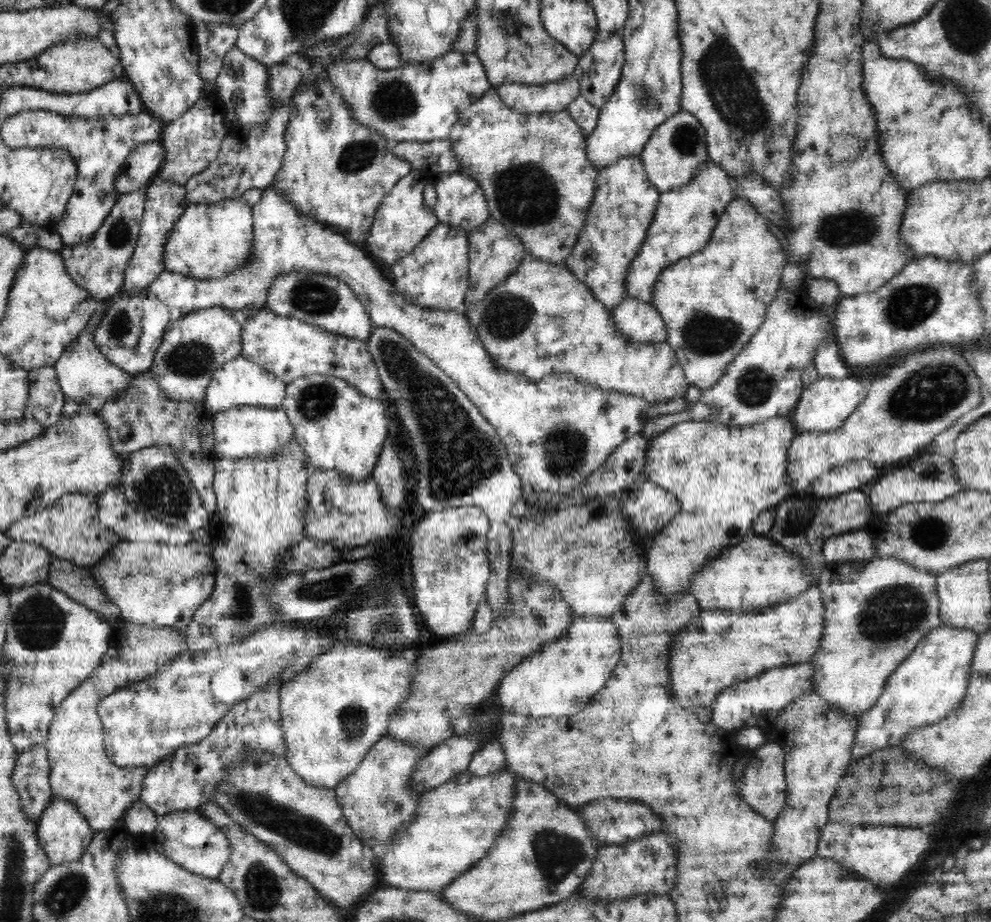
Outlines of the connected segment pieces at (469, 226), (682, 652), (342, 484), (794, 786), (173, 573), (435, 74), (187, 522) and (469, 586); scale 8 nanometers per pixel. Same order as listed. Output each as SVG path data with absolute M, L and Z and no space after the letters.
M442 172L432 176L431 183L437 192L433 209L440 223L462 227L469 233L491 218L484 191L471 176Z
M818 587L810 588L788 602L761 608L751 615L702 609L701 615L687 629L679 632L673 642L669 660L670 680L666 690L684 708L711 707L725 688L752 680L775 668L811 662L820 650L825 624L825 606Z
M311 469L310 477L307 480L307 509L305 514L305 536L308 538L325 541L342 550L353 549L371 543L384 542L390 537L394 537L394 534L402 527L402 517L400 507L392 508L385 503L381 488L372 475L362 482L352 482L350 477L340 475L338 478L338 471Z
M818 693L802 696L795 700L788 709L782 711L777 718L774 740L779 743L785 754L785 777L787 783L787 803L780 818L775 821L773 838L774 853L781 862L791 868L798 868L814 854L817 854L818 838L826 822L829 821L829 804L838 790L838 785L849 767L853 756L852 747L859 725L859 717L846 714L834 708Z
M121 540L96 566L90 568L90 571L107 598L119 608L121 620L158 627L176 627L183 631L190 624L198 607L208 600L214 590L216 565L210 540L191 540L190 544L182 545Z
M450 52L430 62L406 62L390 70L376 69L364 58L341 58L326 69L353 117L396 143L448 139L459 113L491 87L476 53Z
M148 447L129 453L123 466L121 490L128 502L138 510L172 526L187 528L190 532L207 527L212 512L204 508L203 500L194 488L188 471L172 450Z
M462 504L427 513L411 532L408 564L414 576L414 606L436 636L457 635L473 628L476 608L490 580L487 549L490 527L488 516L481 508Z

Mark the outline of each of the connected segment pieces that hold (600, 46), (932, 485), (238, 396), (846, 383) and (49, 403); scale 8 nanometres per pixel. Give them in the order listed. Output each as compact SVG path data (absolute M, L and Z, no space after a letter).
M621 32L596 39L589 51L579 57L575 77L579 80L581 97L600 108L613 96L625 60Z
M931 452L923 453L908 468L902 467L893 472L886 470L886 476L879 474L870 487L867 491L871 510L876 515L908 503L939 503L962 490L961 481L953 467L952 455L944 456Z
M240 355L238 358L224 364L214 377L204 392L205 409L212 415L226 412L228 409L259 406L267 409L280 407L286 398L287 384L279 380L274 374L261 368L253 360Z
M828 377L819 378L808 388L803 389L800 400L797 402L794 416L792 416L796 431L827 433L834 431L835 428L840 428L867 394L868 389L864 382L860 382L856 378L848 377L840 380Z
M46 366L29 372L27 410L43 427L56 424L63 414L66 396L60 388L54 367Z

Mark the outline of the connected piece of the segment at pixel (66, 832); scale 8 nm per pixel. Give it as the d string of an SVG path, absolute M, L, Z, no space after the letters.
M54 796L48 803L36 824L38 841L40 841L42 849L46 851L51 864L74 862L90 845L94 830L71 800L62 800L62 797Z

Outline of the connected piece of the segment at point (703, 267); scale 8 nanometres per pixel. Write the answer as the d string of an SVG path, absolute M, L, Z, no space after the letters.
M735 198L720 217L708 244L700 252L666 268L655 286L652 304L666 323L667 342L675 350L686 380L701 393L726 376L730 364L734 364L734 359L762 327L768 305L780 287L787 253L766 222L747 198Z

